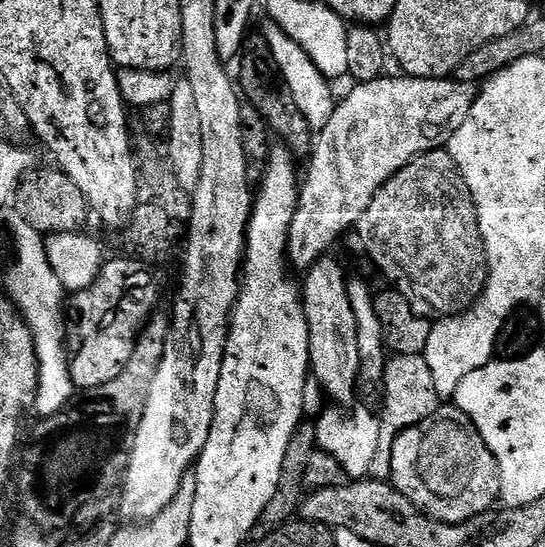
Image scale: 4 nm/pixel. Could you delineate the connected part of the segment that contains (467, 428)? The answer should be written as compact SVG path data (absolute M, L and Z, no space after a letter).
M441 407L430 418L402 431L388 453L388 476L393 488L426 517L448 525L463 525L498 504L501 480L495 455L491 455L469 416L456 407Z

